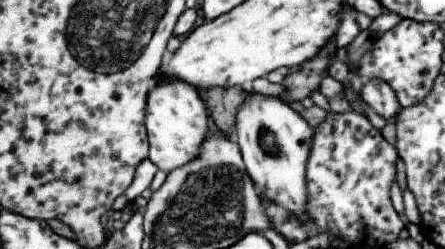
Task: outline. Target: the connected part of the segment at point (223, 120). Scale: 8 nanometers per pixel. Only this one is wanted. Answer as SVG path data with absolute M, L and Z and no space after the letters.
M244 86L212 87L202 94L203 97L206 97L206 106L210 109L209 114L213 128L218 128L218 130L222 131L227 137L229 137L228 130L235 123L238 107L247 97L247 88Z

